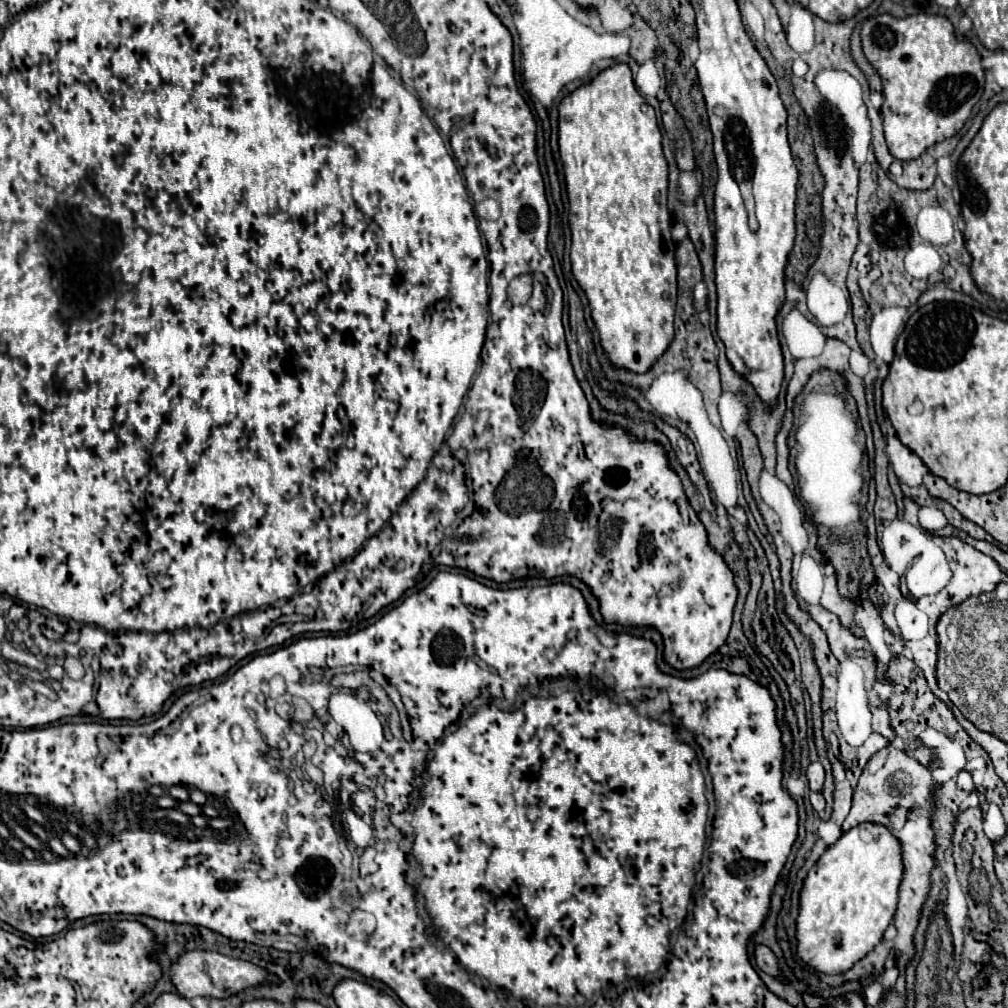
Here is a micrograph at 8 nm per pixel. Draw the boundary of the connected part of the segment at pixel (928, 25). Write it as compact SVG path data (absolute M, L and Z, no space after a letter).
M883 13L883 15L875 15L875 17L869 17L867 21L863 21L861 25L861 45L863 45L863 53L865 57L869 59L869 63L873 65L873 69L879 73L881 77L881 83L883 83L883 105L881 105L881 117L883 117L883 127L885 127L885 139L887 139L887 147L889 147L889 153L899 159L899 161L911 161L911 159L917 159L927 147L931 147L933 143L937 141L943 141L947 137L953 137L955 133L959 133L965 125L965 121L969 119L973 107L977 105L977 101L981 99L983 95L983 83L985 83L985 77L983 77L983 67L981 67L981 57L977 53L977 49L967 41L967 39L957 39L955 37L955 29L951 25L951 21L947 17L941 17L941 15L925 15L925 13L917 13L917 15L909 15L909 17L893 17L889 13Z

